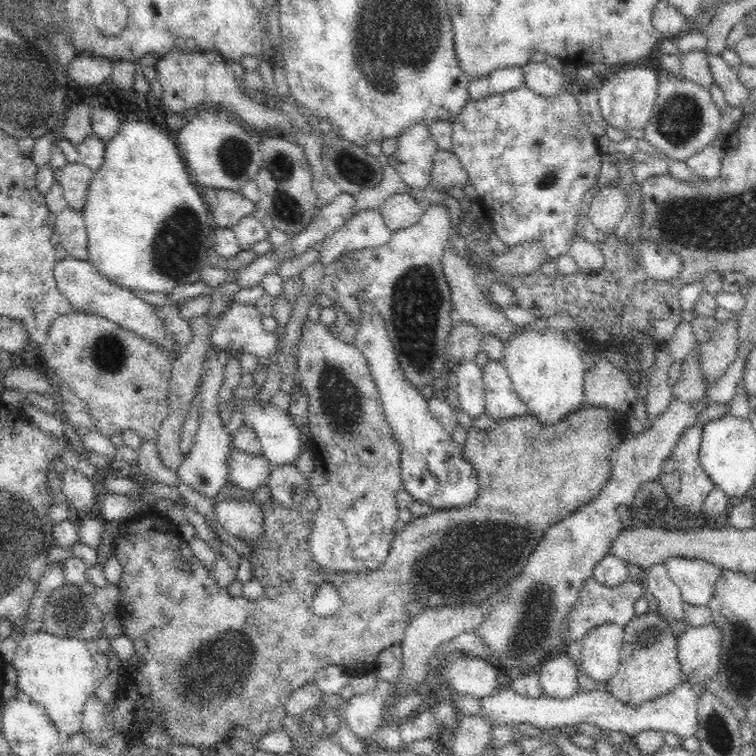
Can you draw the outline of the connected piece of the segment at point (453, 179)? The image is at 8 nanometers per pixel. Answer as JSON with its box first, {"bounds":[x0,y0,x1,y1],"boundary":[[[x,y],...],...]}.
{"bounds":[432,148,468,188],"boundary":[[[439,148],[432,162],[432,188],[463,188],[467,184],[468,173],[458,156]]]}

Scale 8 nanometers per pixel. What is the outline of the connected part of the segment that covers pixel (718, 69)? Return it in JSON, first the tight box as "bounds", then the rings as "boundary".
{"bounds":[708,51,753,107],"boundary":[[[709,51],[708,59],[714,81],[724,89],[726,102],[735,107],[746,106],[752,98],[753,88],[746,87],[746,83],[738,75],[737,68],[731,67],[722,57],[714,56]]]}

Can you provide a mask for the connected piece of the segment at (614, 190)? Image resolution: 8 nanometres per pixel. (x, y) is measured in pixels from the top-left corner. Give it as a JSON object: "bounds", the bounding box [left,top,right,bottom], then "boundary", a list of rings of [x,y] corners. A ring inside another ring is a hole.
{"bounds":[587,180,628,236],"boundary":[[[618,180],[614,186],[606,186],[592,196],[587,213],[593,228],[602,236],[612,236],[626,214],[628,202],[620,183]]]}

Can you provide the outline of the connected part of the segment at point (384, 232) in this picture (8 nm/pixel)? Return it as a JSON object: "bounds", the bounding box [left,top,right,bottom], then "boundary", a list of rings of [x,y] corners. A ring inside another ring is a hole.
{"bounds":[320,207,392,266],"boundary":[[[379,207],[359,212],[348,225],[338,228],[323,244],[320,259],[324,266],[347,251],[379,247],[390,242],[392,231],[386,226]]]}

